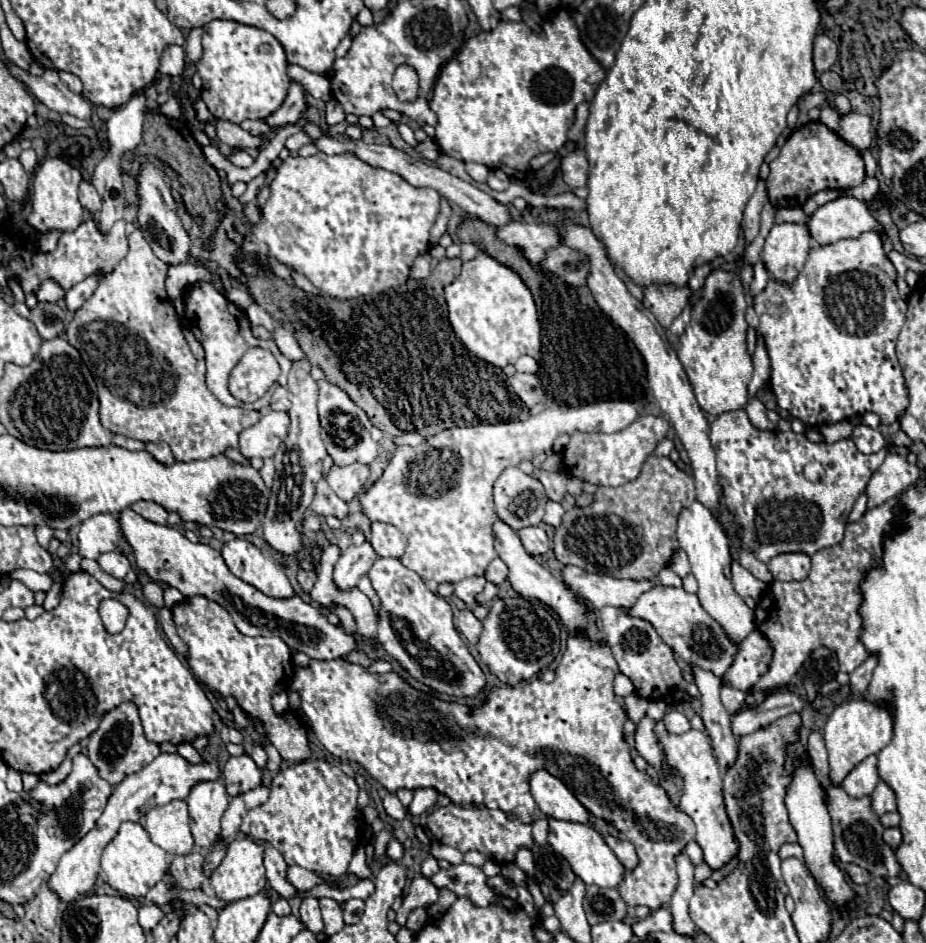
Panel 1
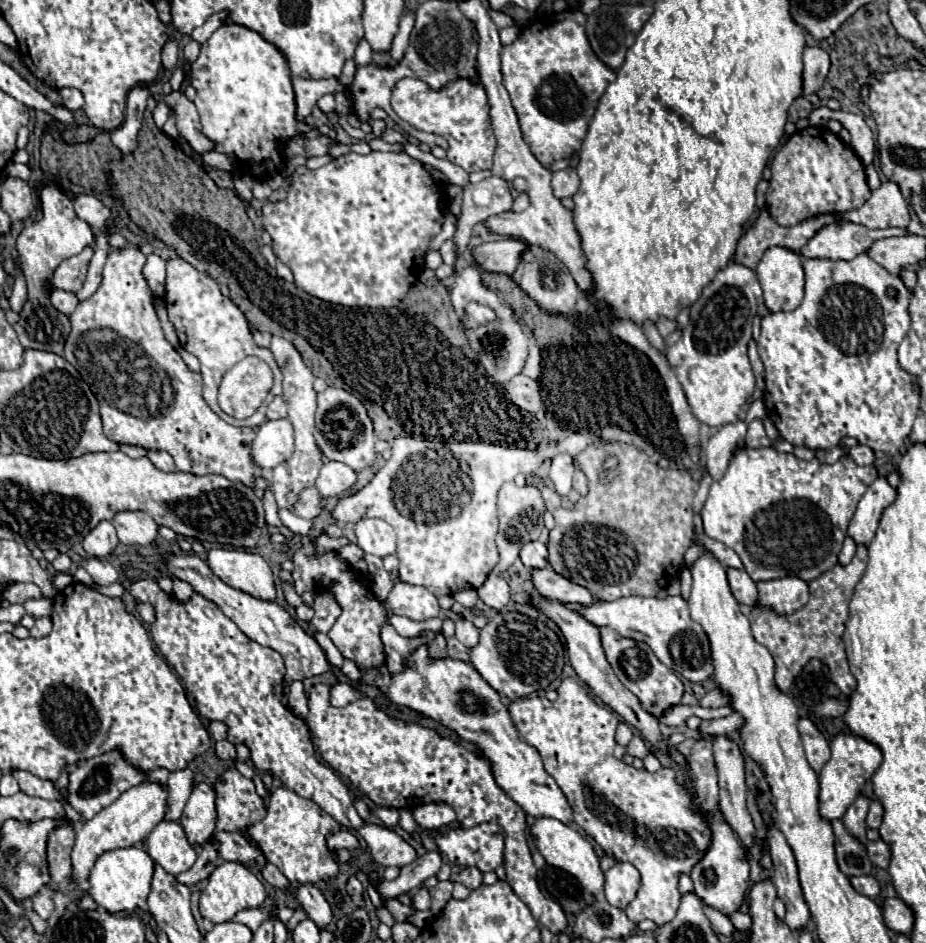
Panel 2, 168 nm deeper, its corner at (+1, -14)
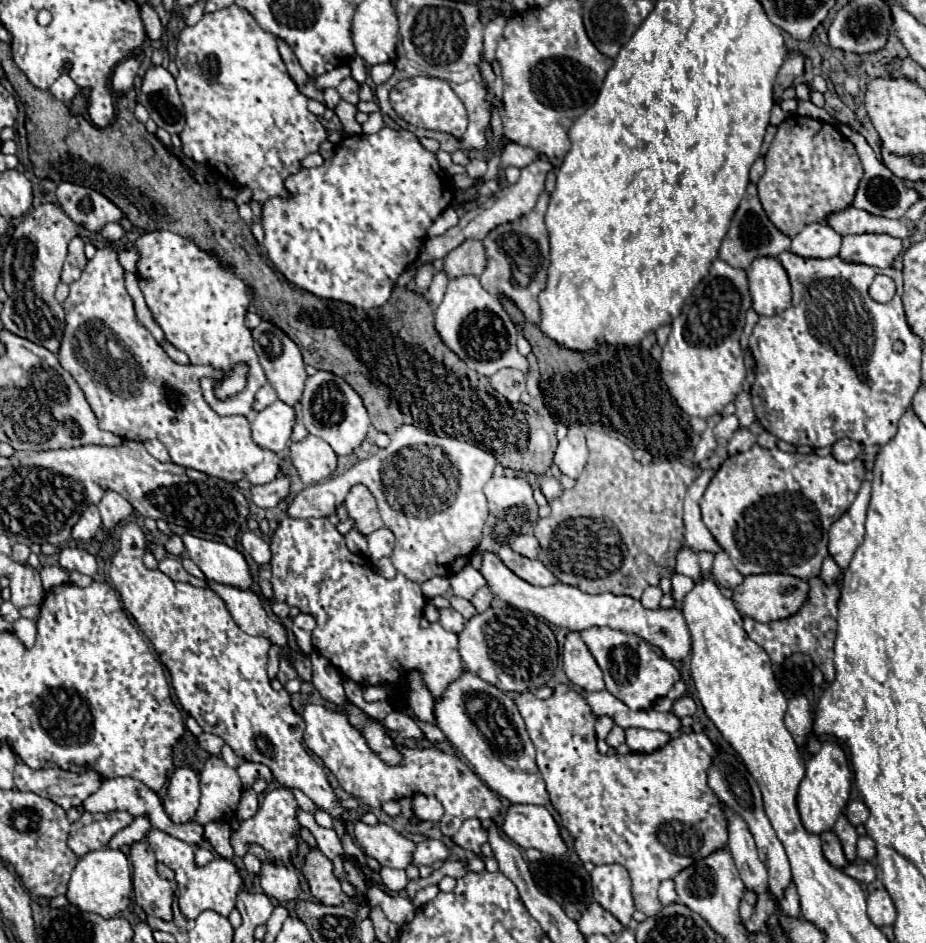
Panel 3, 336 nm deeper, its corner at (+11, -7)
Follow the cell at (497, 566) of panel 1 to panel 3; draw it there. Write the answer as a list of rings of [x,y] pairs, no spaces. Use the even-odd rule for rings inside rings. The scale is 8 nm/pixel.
[[[484,585],[482,589],[478,589],[478,591],[474,593],[474,597],[472,597],[472,605],[476,607],[478,613],[482,613],[482,611],[486,611],[486,609],[490,607],[490,601],[492,601],[492,599],[494,599],[494,595],[492,595],[490,587]]]

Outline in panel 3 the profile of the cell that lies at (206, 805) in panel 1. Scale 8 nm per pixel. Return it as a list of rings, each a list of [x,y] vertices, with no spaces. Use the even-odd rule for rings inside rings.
[[[180,767],[174,771],[168,791],[162,797],[164,809],[168,817],[174,823],[188,823],[198,811],[198,801],[200,801],[200,789],[198,789],[198,775],[188,769]]]

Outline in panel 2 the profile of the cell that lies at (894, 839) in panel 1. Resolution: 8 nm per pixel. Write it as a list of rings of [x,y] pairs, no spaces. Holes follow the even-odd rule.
[[[882,840],[868,842],[866,852],[868,852],[868,858],[872,860],[872,864],[876,868],[884,868],[884,870],[888,868],[888,864],[890,864],[890,848],[888,848],[886,842],[882,842]]]

